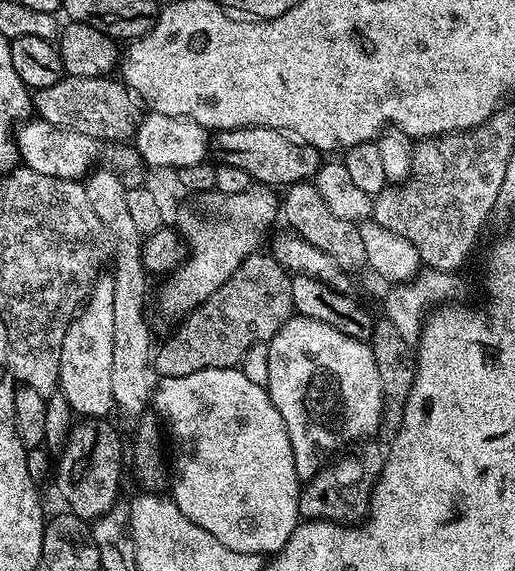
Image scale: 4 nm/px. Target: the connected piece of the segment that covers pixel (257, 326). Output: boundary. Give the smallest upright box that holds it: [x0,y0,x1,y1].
[151,251,295,377]

